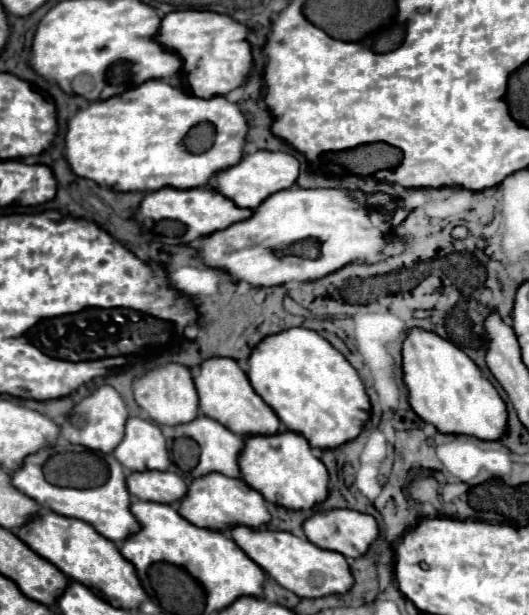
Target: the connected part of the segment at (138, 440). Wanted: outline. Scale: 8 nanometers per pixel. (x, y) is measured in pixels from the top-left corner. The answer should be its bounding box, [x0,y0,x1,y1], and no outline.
[113,416,171,472]

